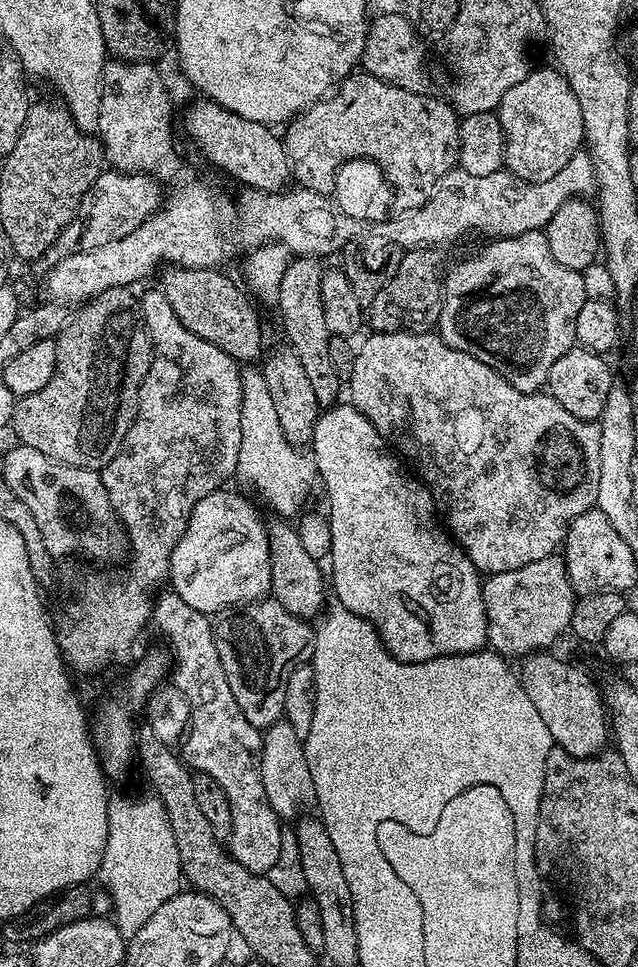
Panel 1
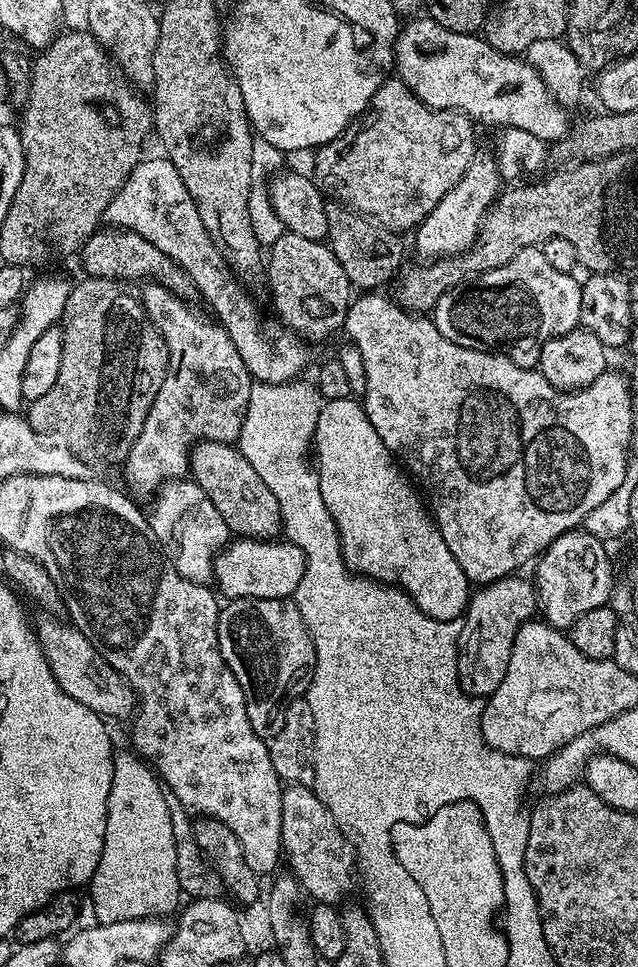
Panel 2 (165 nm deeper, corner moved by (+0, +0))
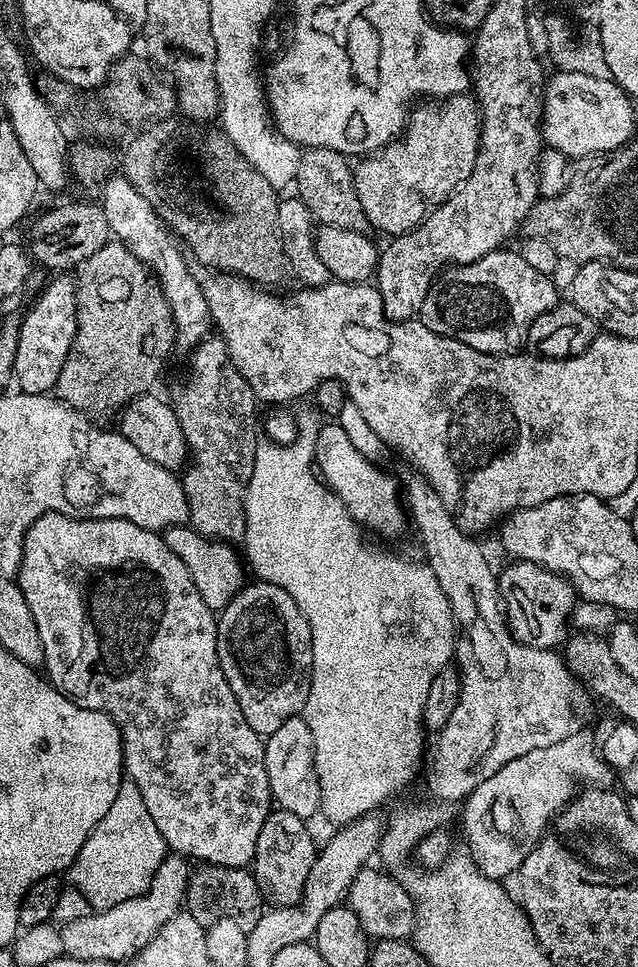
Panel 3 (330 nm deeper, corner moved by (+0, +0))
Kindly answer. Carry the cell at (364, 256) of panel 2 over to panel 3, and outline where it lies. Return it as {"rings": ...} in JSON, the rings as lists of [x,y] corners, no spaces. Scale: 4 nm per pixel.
{"rings":[[[310,148],[301,151],[298,174],[294,181],[295,188],[295,195],[312,211],[313,221],[321,225],[329,224],[347,232],[367,233],[369,231],[366,210],[362,210],[362,202],[358,202],[353,165],[349,157],[338,150]]]}

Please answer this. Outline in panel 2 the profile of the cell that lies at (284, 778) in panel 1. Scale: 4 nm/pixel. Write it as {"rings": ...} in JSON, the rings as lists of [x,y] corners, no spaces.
{"rings":[[[290,784],[284,788],[282,794],[282,842],[280,843],[286,864],[289,864],[291,875],[300,883],[301,889],[313,897],[313,901],[321,904],[339,905],[345,899],[344,895],[352,888],[352,875],[358,872],[356,852],[352,843],[342,834],[338,822],[334,822],[334,814],[326,810],[322,798],[316,796],[315,791],[306,784]]]}

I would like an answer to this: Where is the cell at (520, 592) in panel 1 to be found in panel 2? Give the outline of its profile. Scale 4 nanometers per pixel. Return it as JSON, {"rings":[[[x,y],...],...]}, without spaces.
{"rings":[[[513,574],[481,585],[469,597],[467,610],[462,617],[462,633],[456,647],[456,673],[459,686],[469,696],[487,698],[502,684],[506,666],[512,657],[517,630],[525,621],[533,619],[538,610],[536,589],[531,579]]]}

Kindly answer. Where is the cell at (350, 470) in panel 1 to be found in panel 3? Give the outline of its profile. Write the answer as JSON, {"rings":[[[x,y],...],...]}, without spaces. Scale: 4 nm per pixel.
{"rings":[[[328,422],[317,434],[315,467],[324,484],[343,502],[348,515],[365,529],[370,528],[380,536],[400,536],[410,520],[402,503],[402,488],[383,467],[372,464],[358,452],[346,438],[337,422]]]}

